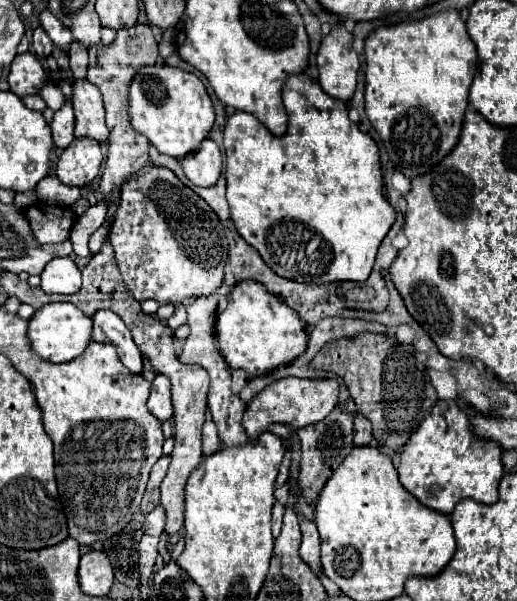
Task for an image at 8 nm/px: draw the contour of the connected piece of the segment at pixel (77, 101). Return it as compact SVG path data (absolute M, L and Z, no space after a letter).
M74 81L74 113L76 113L76 137L90 137L98 143L108 139L108 127L104 121L104 101L98 89L88 81Z

